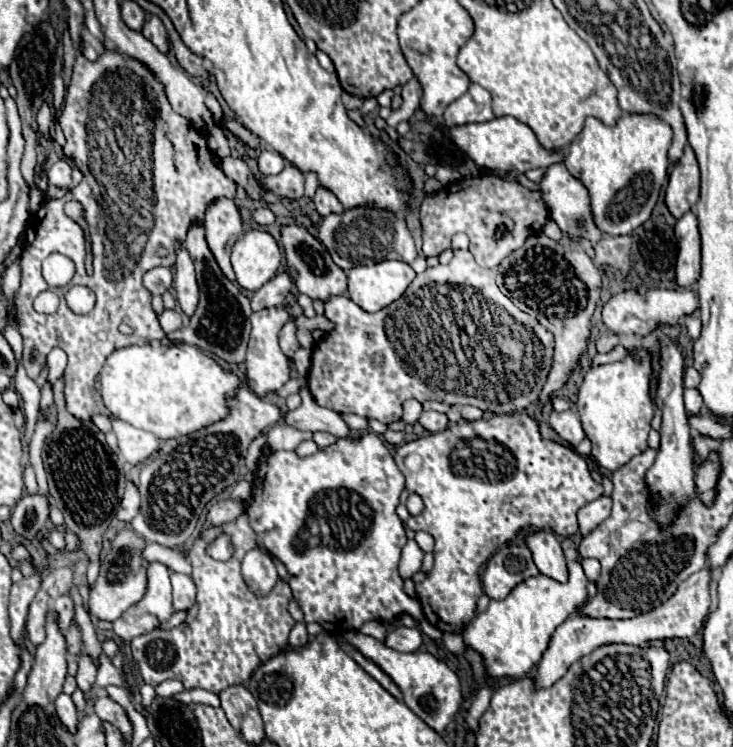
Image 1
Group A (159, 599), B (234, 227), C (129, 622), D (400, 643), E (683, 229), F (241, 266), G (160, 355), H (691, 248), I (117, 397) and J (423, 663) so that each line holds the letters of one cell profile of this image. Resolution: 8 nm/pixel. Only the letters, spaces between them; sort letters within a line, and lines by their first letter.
A C
B
D
E H
F
G I
J

